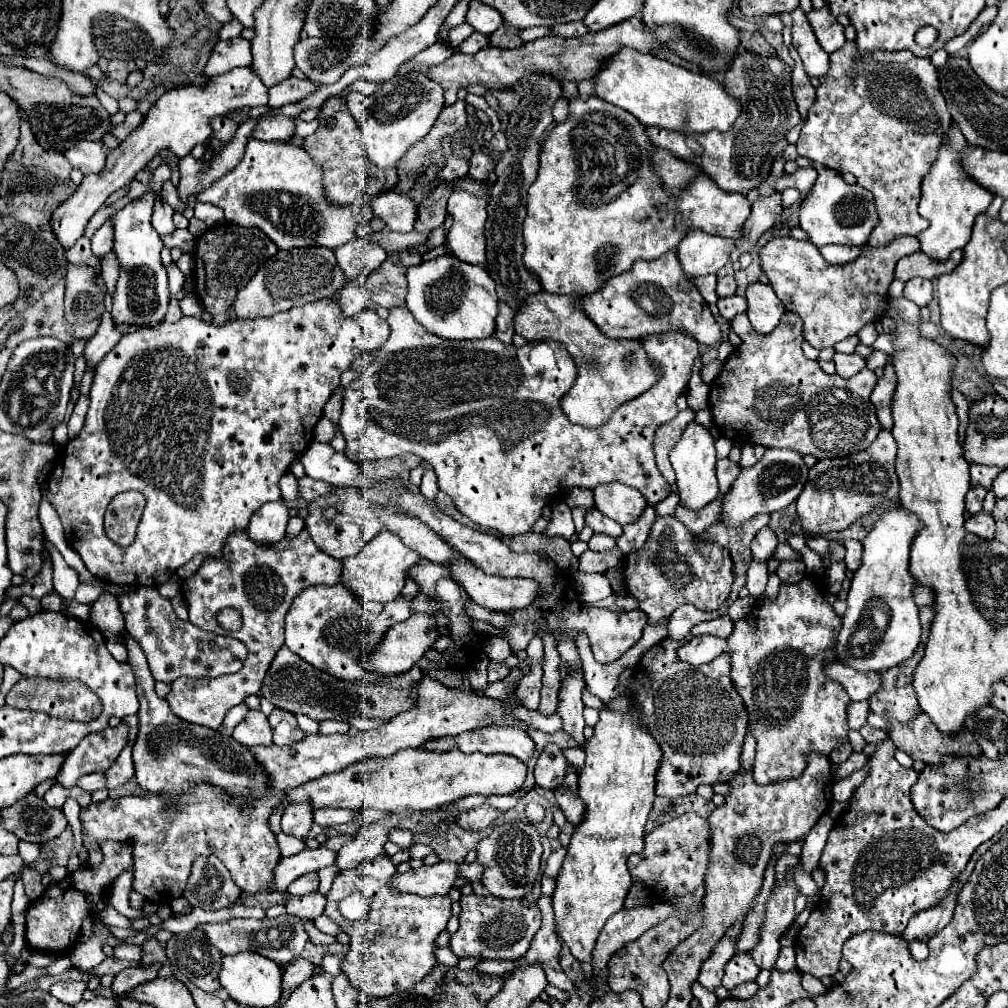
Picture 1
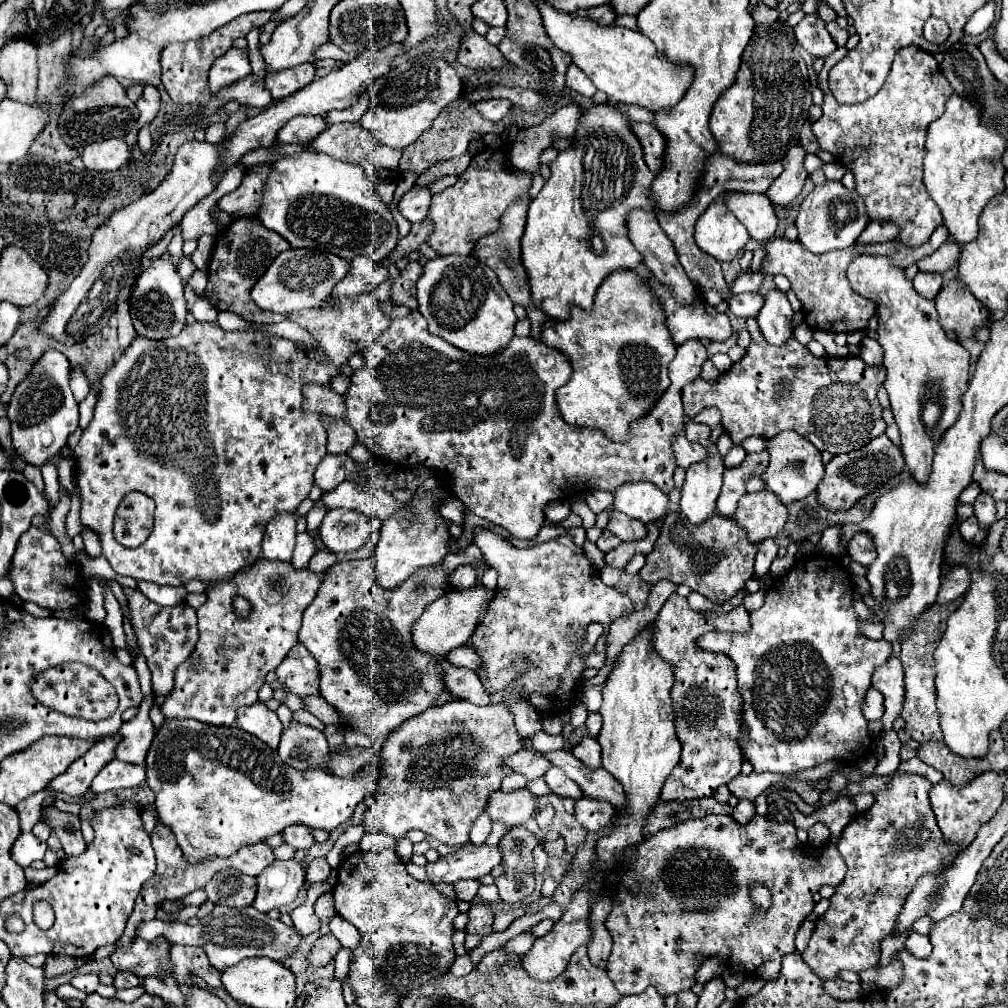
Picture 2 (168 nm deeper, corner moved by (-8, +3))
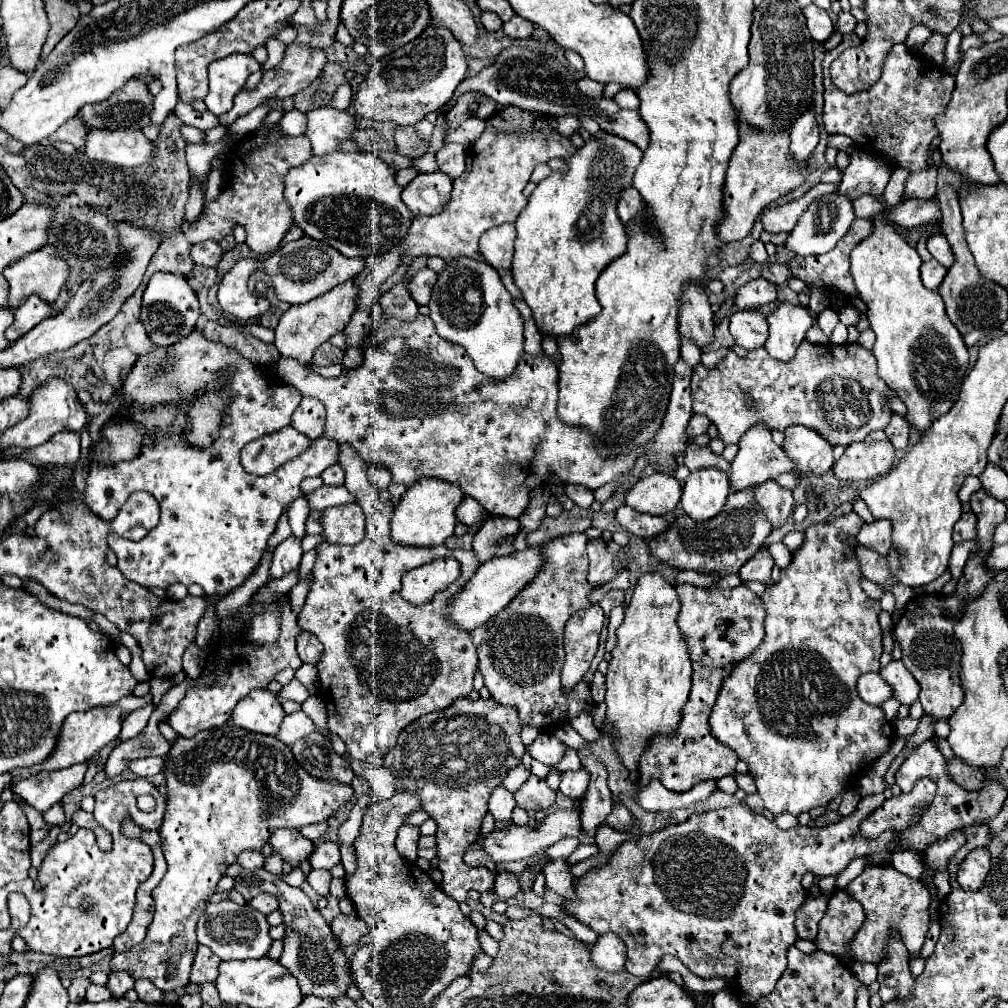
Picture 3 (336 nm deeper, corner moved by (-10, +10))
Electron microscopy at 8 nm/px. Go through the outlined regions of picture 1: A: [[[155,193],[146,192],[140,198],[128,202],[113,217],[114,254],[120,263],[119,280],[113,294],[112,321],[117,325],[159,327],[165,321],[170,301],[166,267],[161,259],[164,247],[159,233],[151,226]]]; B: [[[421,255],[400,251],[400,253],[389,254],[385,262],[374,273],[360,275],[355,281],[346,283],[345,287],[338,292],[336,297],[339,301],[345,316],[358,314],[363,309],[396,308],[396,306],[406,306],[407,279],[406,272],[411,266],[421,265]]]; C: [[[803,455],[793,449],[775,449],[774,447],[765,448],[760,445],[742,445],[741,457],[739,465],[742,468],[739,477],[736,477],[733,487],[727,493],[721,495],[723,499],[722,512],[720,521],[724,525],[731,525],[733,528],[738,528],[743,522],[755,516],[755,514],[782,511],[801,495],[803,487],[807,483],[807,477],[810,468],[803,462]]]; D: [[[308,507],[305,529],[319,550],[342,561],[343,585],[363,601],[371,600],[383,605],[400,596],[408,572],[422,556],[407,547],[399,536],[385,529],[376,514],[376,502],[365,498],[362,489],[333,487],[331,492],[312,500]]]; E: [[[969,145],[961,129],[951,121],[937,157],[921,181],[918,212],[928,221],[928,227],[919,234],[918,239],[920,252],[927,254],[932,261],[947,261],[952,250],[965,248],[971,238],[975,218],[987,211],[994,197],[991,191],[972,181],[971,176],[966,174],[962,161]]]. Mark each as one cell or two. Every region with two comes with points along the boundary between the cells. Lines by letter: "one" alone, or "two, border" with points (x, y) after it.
A: one
B: one
C: two, border (766, 448), (759, 459), (752, 465), (742, 469)
D: two, border (386, 529), (383, 529), (356, 553), (345, 557), (342, 561)
E: one

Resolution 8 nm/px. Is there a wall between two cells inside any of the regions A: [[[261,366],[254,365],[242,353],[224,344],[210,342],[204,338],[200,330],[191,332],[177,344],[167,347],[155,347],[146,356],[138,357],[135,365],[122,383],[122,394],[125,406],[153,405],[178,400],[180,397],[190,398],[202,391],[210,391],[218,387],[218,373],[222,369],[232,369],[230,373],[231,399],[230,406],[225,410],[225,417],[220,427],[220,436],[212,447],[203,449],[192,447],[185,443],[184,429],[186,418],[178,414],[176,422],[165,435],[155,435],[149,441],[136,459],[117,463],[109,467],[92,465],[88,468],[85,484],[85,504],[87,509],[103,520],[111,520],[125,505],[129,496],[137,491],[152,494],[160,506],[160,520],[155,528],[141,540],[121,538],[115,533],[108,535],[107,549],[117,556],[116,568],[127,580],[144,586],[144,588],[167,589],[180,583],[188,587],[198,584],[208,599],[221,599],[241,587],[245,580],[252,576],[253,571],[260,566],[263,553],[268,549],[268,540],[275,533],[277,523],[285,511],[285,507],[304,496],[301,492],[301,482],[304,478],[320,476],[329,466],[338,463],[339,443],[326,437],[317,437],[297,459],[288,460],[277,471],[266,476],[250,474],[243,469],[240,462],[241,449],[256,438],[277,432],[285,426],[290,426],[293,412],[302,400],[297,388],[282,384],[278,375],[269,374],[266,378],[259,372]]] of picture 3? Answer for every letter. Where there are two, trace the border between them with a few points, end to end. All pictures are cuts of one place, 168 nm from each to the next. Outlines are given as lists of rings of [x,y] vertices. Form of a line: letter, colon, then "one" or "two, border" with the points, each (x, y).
A: one

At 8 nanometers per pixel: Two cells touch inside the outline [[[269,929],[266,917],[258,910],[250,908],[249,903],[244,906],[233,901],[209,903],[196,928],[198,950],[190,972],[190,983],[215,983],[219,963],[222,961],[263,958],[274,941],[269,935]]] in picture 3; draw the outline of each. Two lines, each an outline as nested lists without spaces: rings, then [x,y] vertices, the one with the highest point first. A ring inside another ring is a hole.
[[[219,902],[208,904],[204,915],[199,919],[196,935],[198,945],[207,946],[213,954],[216,954],[222,961],[247,960],[263,958],[274,940],[269,935],[270,925],[266,917],[258,910],[250,908],[249,903],[244,906],[235,902]]]
[[[198,945],[197,955],[190,972],[190,983],[192,985],[202,985],[205,983],[215,983],[218,975],[221,958],[211,952],[210,948]]]

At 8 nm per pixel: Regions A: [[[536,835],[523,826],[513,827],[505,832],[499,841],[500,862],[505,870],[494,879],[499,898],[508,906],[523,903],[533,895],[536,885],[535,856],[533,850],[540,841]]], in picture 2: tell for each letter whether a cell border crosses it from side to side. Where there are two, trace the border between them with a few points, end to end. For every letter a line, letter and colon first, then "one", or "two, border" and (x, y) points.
A: one

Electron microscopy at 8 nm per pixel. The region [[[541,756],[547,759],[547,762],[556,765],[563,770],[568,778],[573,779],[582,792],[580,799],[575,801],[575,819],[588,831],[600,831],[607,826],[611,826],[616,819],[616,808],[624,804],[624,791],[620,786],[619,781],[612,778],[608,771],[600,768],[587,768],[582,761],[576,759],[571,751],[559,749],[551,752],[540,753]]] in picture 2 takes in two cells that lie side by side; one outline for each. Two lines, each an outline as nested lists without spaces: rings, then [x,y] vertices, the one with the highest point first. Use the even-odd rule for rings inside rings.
[[[559,749],[540,753],[547,762],[563,770],[568,778],[573,779],[582,792],[582,795],[610,802],[620,806],[624,804],[624,791],[619,781],[612,778],[608,771],[600,768],[587,768],[582,761],[576,759],[571,751]]]
[[[582,795],[575,801],[575,819],[588,831],[600,831],[614,822],[616,808],[610,802]]]

